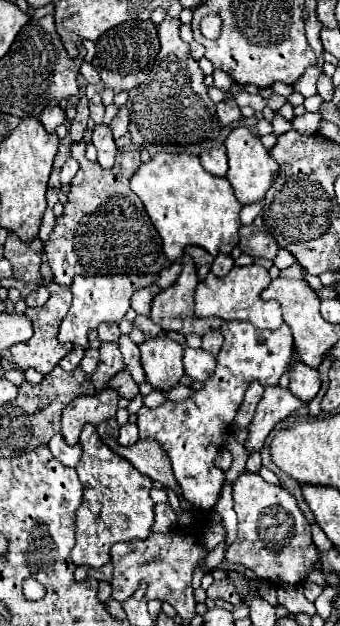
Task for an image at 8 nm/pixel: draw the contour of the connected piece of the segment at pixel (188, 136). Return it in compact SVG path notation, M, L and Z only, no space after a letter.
M166 17L158 25L160 53L148 75L144 87L132 89L128 95L128 111L132 111L130 135L134 145L158 143L186 147L194 143L204 143L220 137L222 125L216 115L216 105L208 97L208 87L204 85L204 73L194 59L190 59L190 47L178 35L180 19Z

